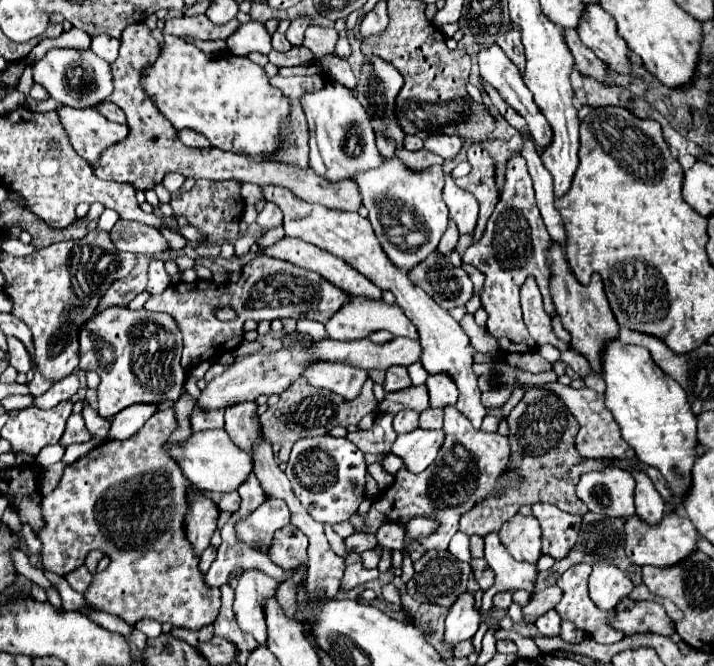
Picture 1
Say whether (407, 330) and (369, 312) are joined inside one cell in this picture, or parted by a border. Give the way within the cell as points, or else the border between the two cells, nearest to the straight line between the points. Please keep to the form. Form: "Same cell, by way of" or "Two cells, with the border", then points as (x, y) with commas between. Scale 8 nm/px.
Same cell, by way of (388, 317)

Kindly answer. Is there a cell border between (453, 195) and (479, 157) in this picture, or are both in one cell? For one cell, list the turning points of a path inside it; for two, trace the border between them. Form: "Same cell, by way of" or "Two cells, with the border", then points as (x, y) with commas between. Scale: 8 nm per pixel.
Two cells, with the border (455, 180), (456, 185), (458, 185), (460, 189), (464, 189), (464, 191), (469, 191), (479, 201), (479, 217), (473, 234)

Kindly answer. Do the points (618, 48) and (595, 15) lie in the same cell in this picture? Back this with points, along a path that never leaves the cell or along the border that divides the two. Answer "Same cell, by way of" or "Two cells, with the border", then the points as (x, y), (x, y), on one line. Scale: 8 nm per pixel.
Same cell, by way of (603, 32)

